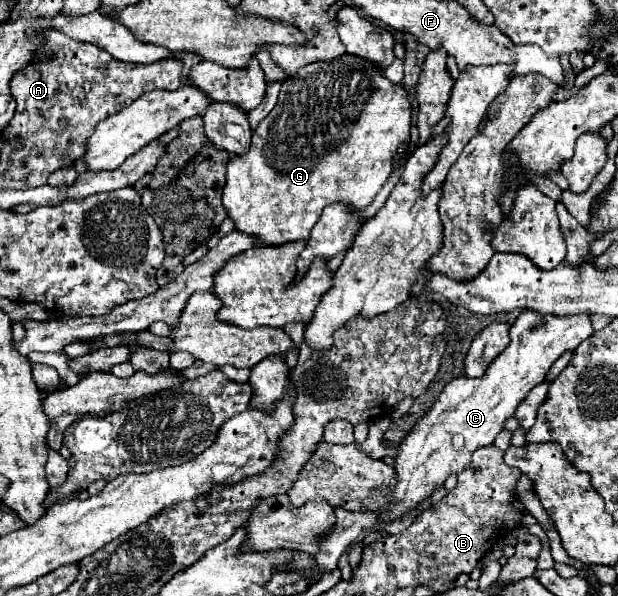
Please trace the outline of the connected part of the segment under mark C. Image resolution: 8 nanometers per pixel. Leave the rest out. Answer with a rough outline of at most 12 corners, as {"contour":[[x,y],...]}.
{"contour":[[522,311],[484,377],[452,379],[396,447],[376,511],[334,509],[312,555],[332,573],[494,443],[590,315]]}

